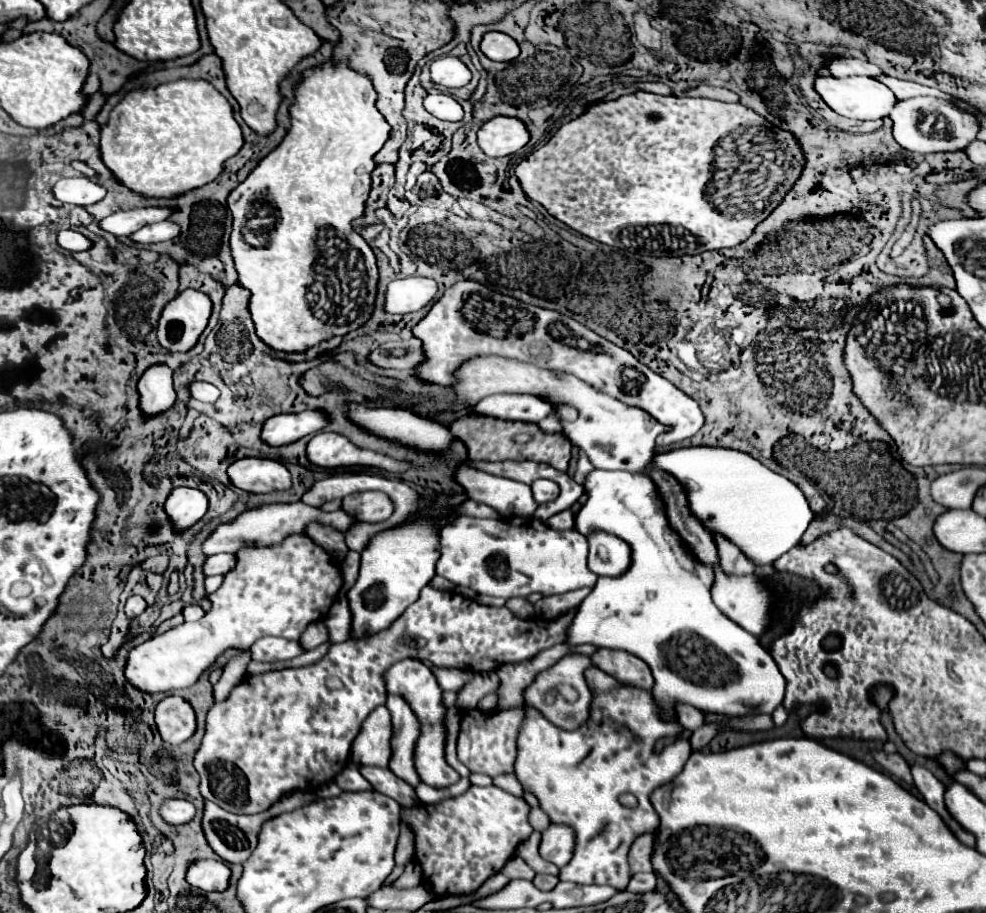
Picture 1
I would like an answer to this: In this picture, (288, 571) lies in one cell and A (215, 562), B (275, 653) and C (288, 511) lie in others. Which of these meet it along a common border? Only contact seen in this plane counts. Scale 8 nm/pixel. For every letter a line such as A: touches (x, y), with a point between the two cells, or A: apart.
A: touches (234, 566)
B: touches (274, 636)
C: touches (270, 545)

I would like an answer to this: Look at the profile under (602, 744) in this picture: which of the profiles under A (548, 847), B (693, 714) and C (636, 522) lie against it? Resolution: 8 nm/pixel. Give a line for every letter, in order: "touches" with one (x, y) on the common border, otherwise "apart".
A: touches (574, 839)
B: touches (679, 723)
C: touches (654, 701)

